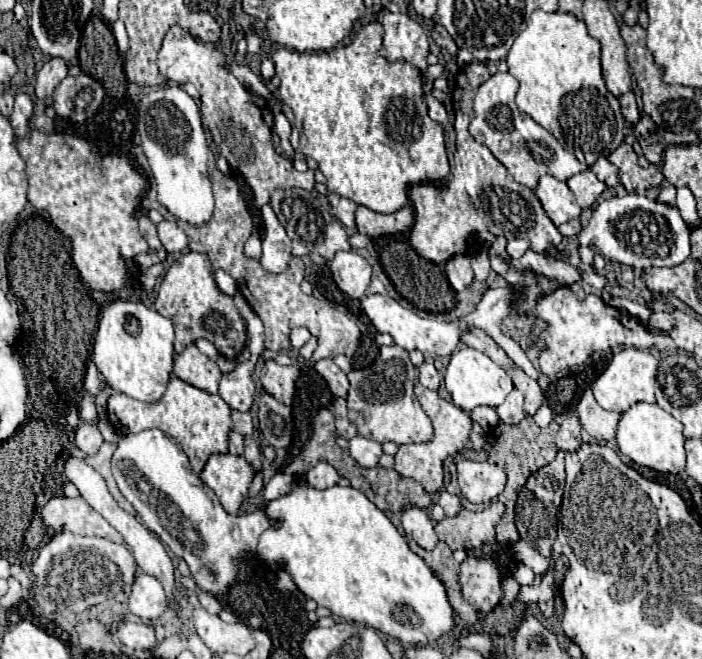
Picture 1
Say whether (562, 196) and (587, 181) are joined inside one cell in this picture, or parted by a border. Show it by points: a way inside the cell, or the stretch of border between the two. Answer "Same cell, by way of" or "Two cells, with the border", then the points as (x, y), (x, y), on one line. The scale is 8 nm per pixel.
Two cells, with the border (567, 182), (570, 191), (572, 191), (574, 197), (576, 198), (576, 201), (578, 202), (578, 205), (583, 209)

